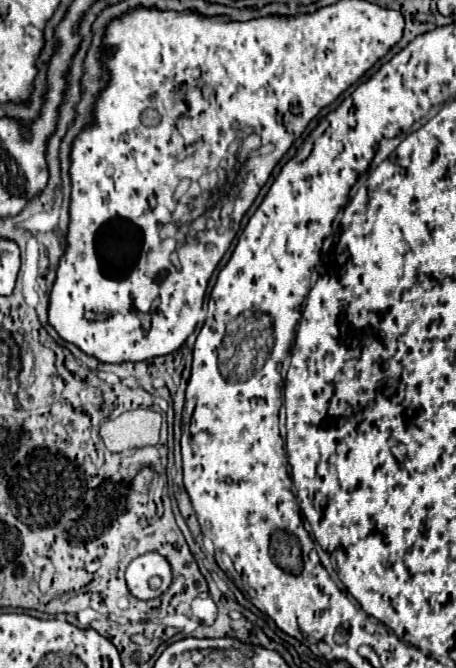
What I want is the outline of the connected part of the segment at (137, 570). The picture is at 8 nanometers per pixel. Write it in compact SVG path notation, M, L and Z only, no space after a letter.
M158 551L136 557L126 569L126 583L134 597L158 597L172 583L172 571L166 557Z

